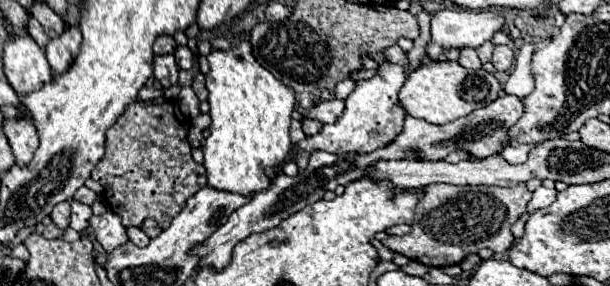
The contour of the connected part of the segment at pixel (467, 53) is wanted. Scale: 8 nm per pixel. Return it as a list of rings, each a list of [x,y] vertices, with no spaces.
[[[463,48],[463,50],[459,52],[459,60],[457,60],[457,62],[459,62],[463,68],[467,68],[467,70],[479,70],[479,68],[481,68],[481,62],[479,62],[475,50],[471,50],[471,48]]]

